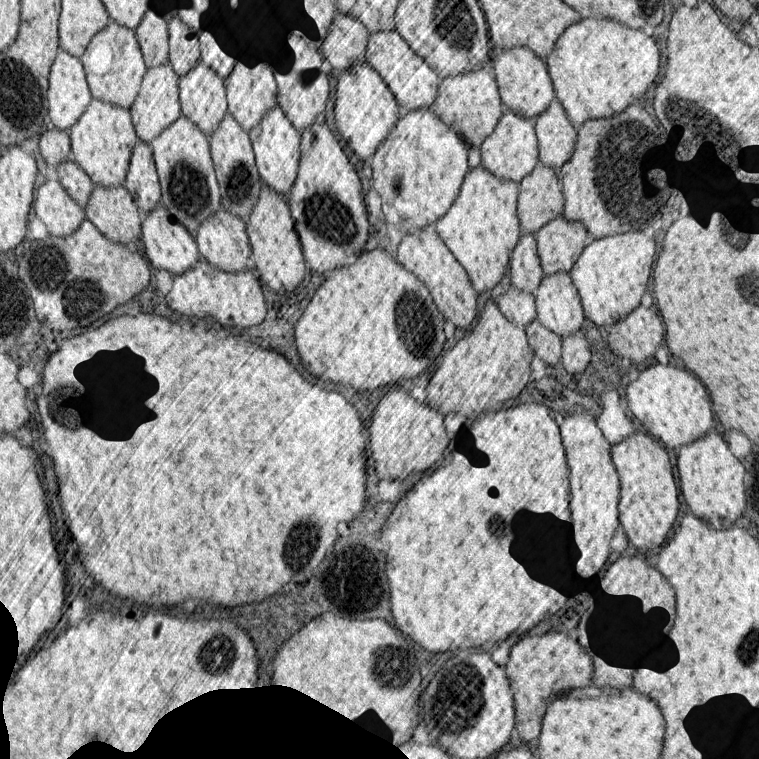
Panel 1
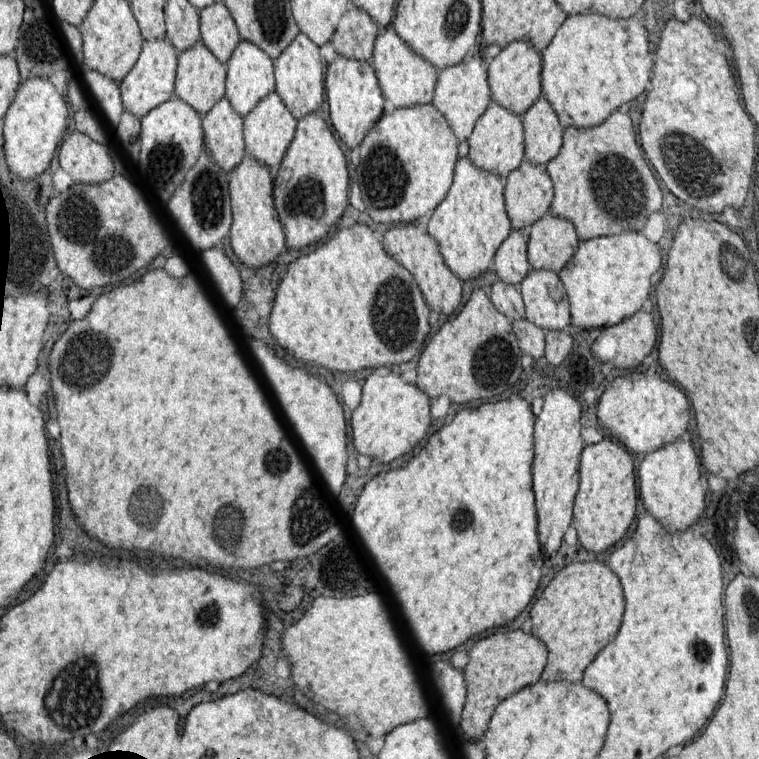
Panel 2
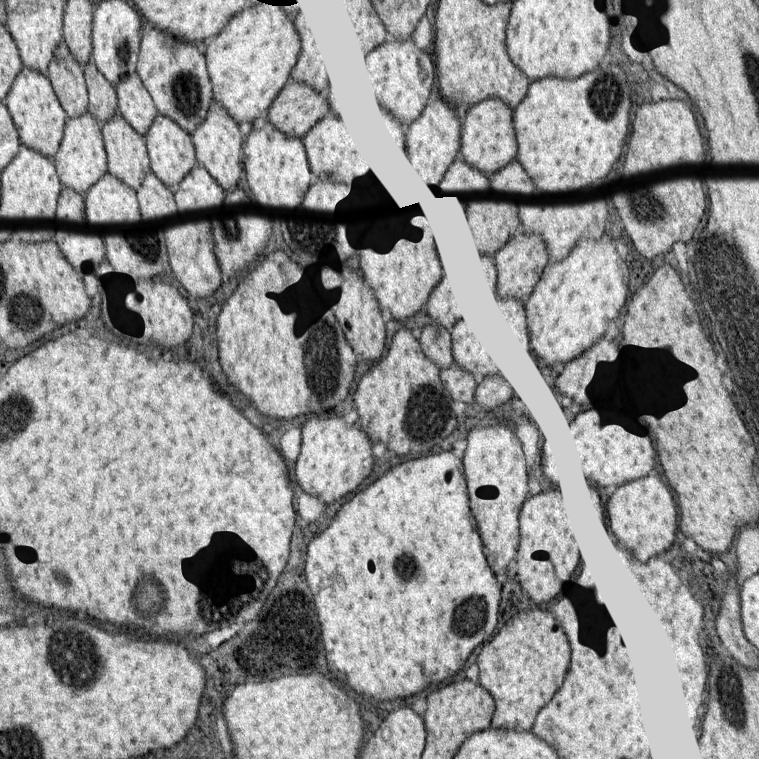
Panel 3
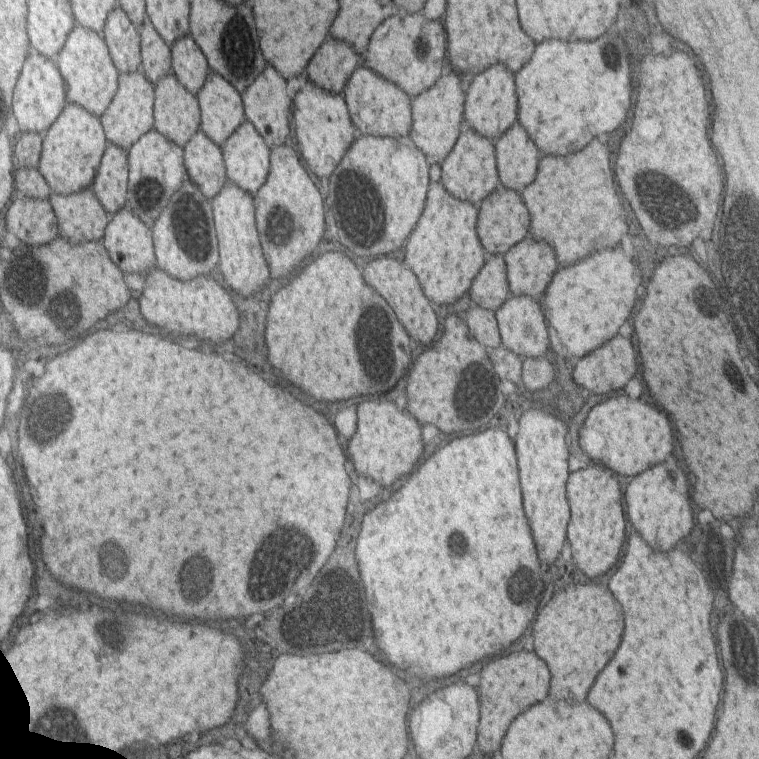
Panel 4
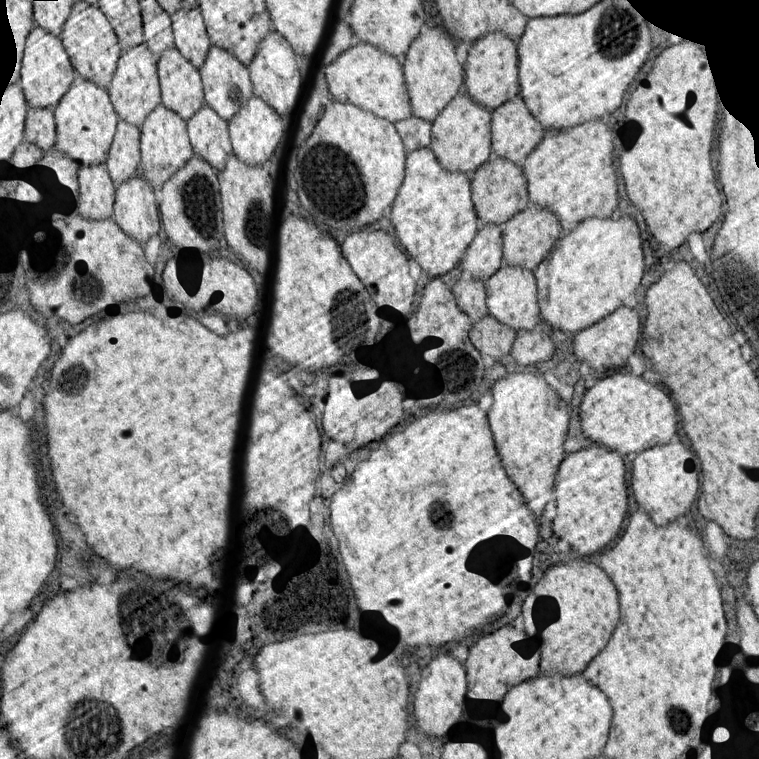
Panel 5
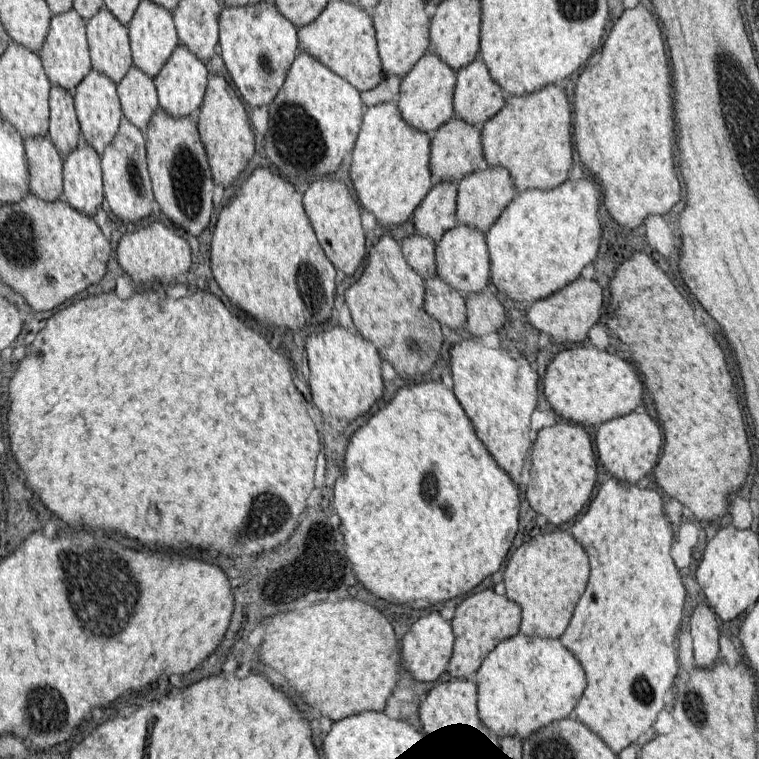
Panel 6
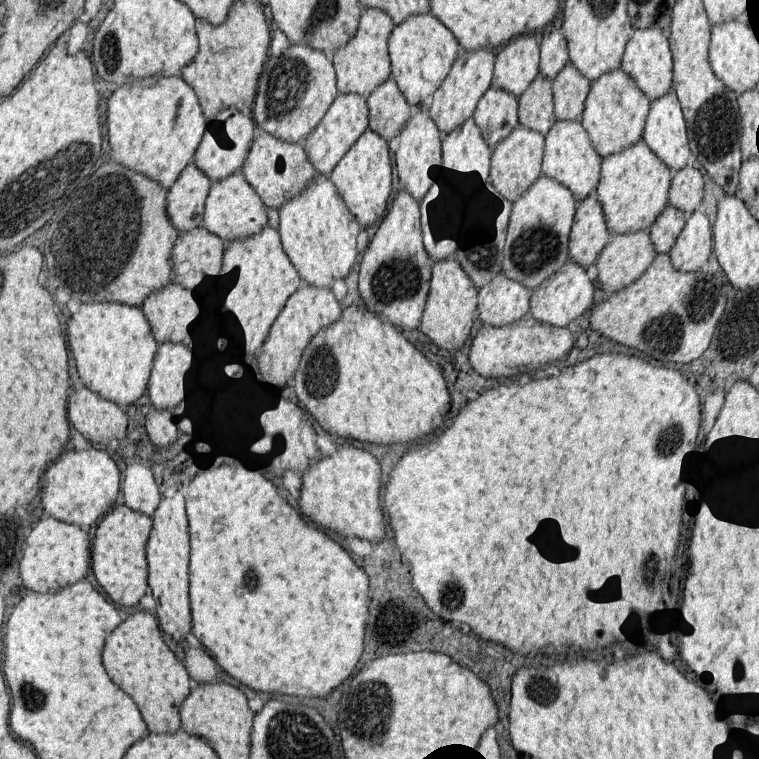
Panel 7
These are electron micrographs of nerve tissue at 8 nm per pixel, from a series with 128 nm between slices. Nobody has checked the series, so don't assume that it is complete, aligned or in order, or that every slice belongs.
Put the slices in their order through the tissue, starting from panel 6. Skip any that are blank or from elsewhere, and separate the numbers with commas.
6, 5, 3, 4, 2, 1, 7

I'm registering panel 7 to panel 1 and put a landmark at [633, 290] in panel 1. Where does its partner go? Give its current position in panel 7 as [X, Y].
[91, 357]

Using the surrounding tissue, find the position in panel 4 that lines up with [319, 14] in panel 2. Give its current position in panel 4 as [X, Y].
[291, 59]

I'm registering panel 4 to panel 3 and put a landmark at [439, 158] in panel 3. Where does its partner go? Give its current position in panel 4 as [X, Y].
[449, 111]

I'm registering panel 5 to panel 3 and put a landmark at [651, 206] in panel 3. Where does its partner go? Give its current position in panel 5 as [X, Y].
[662, 200]

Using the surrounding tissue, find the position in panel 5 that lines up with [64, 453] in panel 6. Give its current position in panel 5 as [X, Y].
[121, 486]

